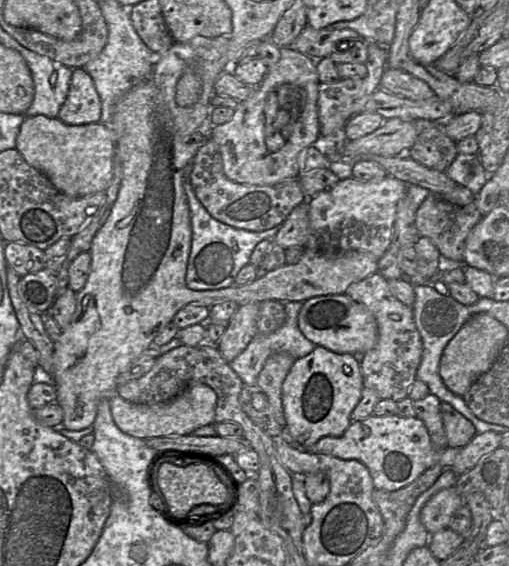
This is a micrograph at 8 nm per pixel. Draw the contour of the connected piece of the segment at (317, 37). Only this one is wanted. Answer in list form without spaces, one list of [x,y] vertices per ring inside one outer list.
[[[306,25],[289,47],[314,60],[319,60],[324,57],[329,57],[334,52],[335,45],[341,40],[362,39],[352,29],[341,30],[342,32],[335,32],[328,28],[317,30]]]

